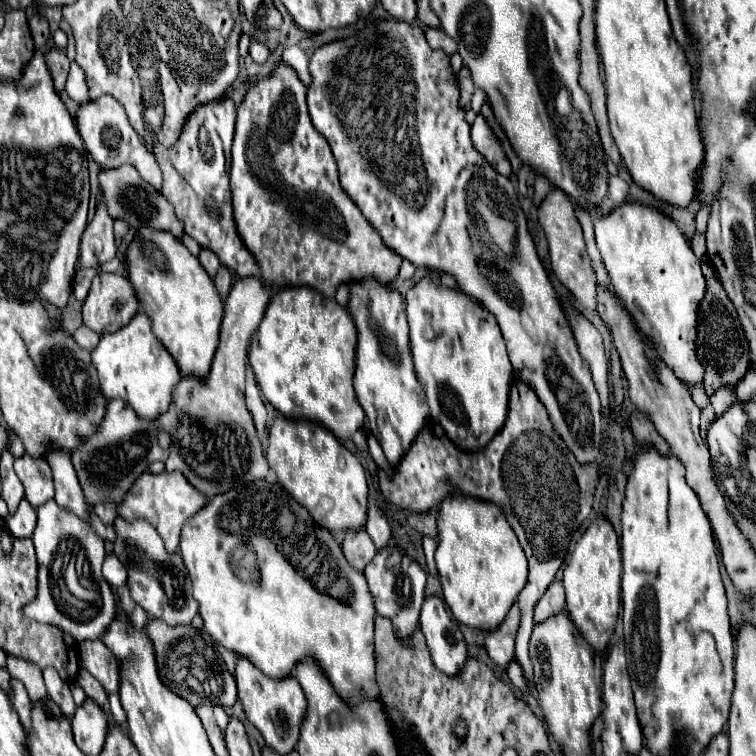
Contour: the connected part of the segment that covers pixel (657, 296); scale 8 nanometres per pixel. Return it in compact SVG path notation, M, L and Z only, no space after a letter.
M622 203L594 221L596 245L610 275L612 287L630 309L638 329L658 347L658 353L688 385L702 383L702 365L696 359L696 311L704 297L700 259L684 241L678 225L654 207Z

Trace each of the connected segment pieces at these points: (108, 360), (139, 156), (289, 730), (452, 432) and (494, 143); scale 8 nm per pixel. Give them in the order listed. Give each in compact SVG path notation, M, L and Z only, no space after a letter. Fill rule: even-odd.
M138 311L126 327L100 337L100 343L92 353L92 363L98 371L102 395L108 401L122 399L136 411L140 419L148 421L168 409L172 401L172 389L182 377L168 349L164 349L164 345L150 331L148 315L142 311Z
M104 95L96 101L82 103L76 113L76 127L80 129L80 137L86 145L86 151L94 157L94 161L102 169L116 169L120 165L132 165L138 169L140 177L146 183L150 183L156 191L162 191L162 171L160 171L152 151L146 149L142 137L128 123L124 107L114 97Z
M238 657L236 661L236 683L238 683L238 699L244 707L246 719L262 733L268 747L272 747L280 755L288 755L298 741L300 719L306 711L306 699L300 683L294 677L270 679L260 669L256 669L246 657Z
M432 279L418 281L406 293L406 313L414 375L426 391L430 415L458 447L482 449L506 421L508 389L514 377L494 315L462 291L446 287L442 291ZM460 425L466 425L466 437L458 435Z
M478 115L472 123L472 143L476 145L476 149L480 149L480 153L486 157L486 161L498 169L502 175L510 175L512 173L512 167L510 167L510 161L498 141L498 137L494 135L492 127L488 125L488 121Z

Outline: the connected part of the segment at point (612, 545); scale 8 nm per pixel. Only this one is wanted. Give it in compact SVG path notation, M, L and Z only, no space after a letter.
M596 517L586 529L586 533L580 537L564 569L564 587L566 587L566 609L574 625L598 653L604 653L614 633L620 609L620 575L622 575L622 557L618 547L618 535L606 517Z

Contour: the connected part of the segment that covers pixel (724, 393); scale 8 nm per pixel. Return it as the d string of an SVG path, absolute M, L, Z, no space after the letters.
M728 387L726 389L720 389L718 393L714 393L712 397L712 403L714 403L714 409L716 409L716 415L722 415L734 401L736 401L736 397L734 397L734 391L730 391Z

